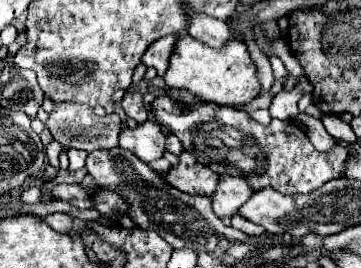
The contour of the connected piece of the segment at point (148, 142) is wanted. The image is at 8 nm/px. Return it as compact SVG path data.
M145 121L135 129L125 127L119 135L119 147L135 153L141 161L151 163L163 157L165 151L165 133L155 121Z

